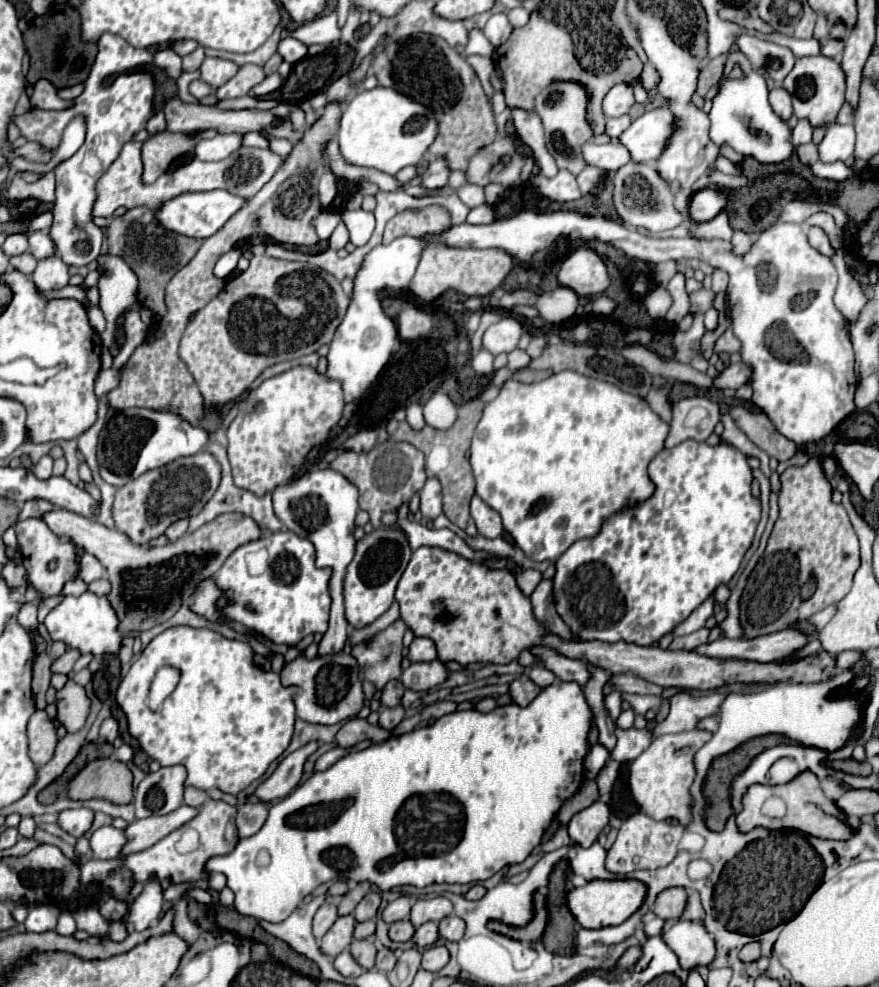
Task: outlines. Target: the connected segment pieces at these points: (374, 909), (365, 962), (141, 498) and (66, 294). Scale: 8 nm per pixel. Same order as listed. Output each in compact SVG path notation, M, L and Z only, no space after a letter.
M368 893L356 907L354 917L356 921L368 921L374 919L378 915L378 907L380 907L380 895L378 893Z
M372 939L354 941L350 945L350 951L352 951L352 957L358 961L358 965L362 965L362 969L372 969L374 959L376 959L376 947Z
M206 451L190 457L180 457L162 469L146 471L142 477L126 483L116 491L114 521L134 543L146 545L150 539L162 535L170 523L198 513L214 495L220 481L218 461Z
M66 285L64 288L60 290L53 290L53 291L40 291L42 296L45 299L61 299L61 298L72 298L80 301L86 307L90 305L86 293L84 293L84 289L80 287L80 285L76 285L76 287L72 287L72 285Z

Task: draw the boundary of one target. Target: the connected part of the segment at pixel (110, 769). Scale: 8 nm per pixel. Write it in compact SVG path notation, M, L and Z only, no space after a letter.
M96 759L70 781L68 795L70 799L106 799L128 805L134 799L132 771L118 759Z

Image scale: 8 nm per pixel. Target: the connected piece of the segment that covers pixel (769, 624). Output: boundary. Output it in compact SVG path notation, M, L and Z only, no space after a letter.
M814 459L804 467L788 467L780 475L778 507L778 521L772 529L766 551L750 577L750 591L744 591L740 599L740 625L744 639L754 639L788 629L798 621L810 619L824 607L842 601L852 589L854 573L860 567L860 545L854 527L846 515L846 509L832 501L832 487Z

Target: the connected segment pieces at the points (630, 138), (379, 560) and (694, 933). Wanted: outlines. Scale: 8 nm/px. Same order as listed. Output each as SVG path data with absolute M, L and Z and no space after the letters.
M656 107L632 121L632 125L620 135L620 143L630 149L632 161L658 161L674 133L674 125L674 113L668 107Z
M380 527L368 533L362 541L356 543L356 555L348 565L348 573L344 579L344 603L346 603L346 619L352 627L360 629L376 621L394 601L396 583L410 561L410 547L402 531L394 527Z
M676 921L664 935L664 941L678 955L680 967L686 971L710 965L716 957L714 939L702 923Z

